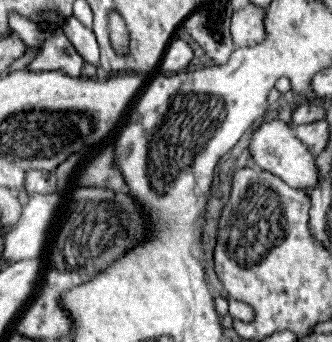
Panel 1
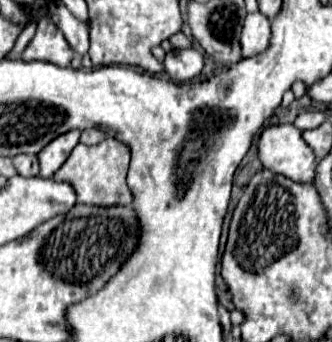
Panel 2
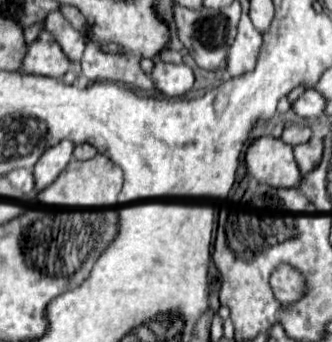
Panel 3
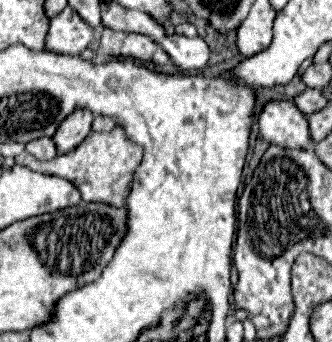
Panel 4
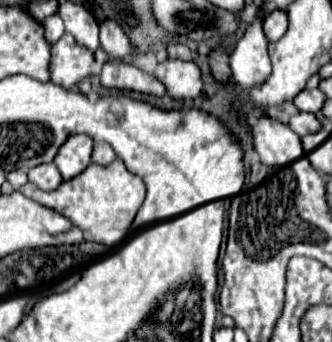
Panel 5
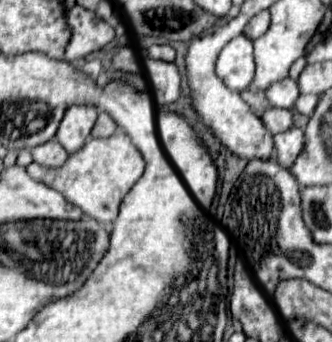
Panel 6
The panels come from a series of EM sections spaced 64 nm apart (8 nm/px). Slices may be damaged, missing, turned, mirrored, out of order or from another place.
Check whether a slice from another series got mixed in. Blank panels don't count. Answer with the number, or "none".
none

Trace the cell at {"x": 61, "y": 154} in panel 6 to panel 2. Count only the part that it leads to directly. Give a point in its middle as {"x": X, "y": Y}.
{"x": 27, "y": 165}

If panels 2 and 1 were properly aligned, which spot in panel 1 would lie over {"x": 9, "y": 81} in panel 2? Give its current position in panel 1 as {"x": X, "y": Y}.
{"x": 23, "y": 90}

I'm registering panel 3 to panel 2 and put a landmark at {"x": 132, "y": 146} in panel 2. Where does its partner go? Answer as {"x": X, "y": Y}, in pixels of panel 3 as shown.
{"x": 124, "y": 161}

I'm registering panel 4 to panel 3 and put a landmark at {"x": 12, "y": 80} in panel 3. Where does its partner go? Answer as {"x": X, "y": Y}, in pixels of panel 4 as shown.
{"x": 29, "y": 55}

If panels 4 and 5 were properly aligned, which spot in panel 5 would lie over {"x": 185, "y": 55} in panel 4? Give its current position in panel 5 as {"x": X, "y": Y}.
{"x": 181, "y": 79}

